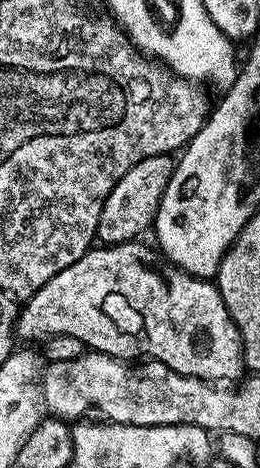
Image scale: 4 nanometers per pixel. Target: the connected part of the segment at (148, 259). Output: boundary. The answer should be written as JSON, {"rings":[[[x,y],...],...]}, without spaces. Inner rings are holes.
{"rings":[[[135,240],[110,245],[102,244],[97,248],[87,250],[84,256],[80,256],[80,260],[76,260],[76,264],[68,264],[68,268],[64,268],[64,272],[56,272],[56,276],[52,276],[52,280],[48,280],[48,284],[44,284],[44,288],[40,288],[30,298],[25,299],[24,305],[19,309],[18,321],[16,323],[17,337],[19,339],[39,338],[39,340],[42,340],[52,334],[76,336],[76,340],[83,342],[91,351],[100,354],[111,354],[113,358],[138,360],[145,356],[147,359],[155,362],[162,362],[165,366],[172,368],[176,372],[204,378],[208,382],[241,379],[244,374],[242,337],[232,320],[232,316],[228,312],[228,308],[224,304],[224,300],[220,296],[217,285],[213,281],[204,278],[191,278],[179,266],[163,260],[160,257],[159,251],[153,245],[150,245],[151,247],[145,246],[144,243],[145,241]]]}

